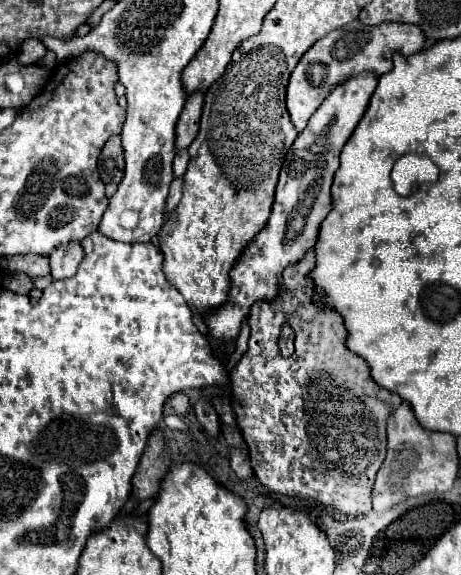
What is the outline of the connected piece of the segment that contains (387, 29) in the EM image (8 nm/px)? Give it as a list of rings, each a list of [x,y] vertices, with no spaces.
[[[359,20],[349,22],[343,28],[337,28],[329,32],[325,38],[317,40],[299,60],[295,70],[291,72],[289,84],[287,84],[287,112],[291,116],[291,122],[297,132],[301,132],[311,118],[311,114],[321,106],[321,102],[329,96],[329,92],[345,82],[347,78],[359,74],[359,72],[375,72],[383,74],[387,72],[387,62],[391,64],[391,56],[395,52],[401,52],[403,56],[417,54],[423,50],[427,42],[427,36],[419,26],[405,24],[405,22],[383,22],[379,26],[365,26]]]

